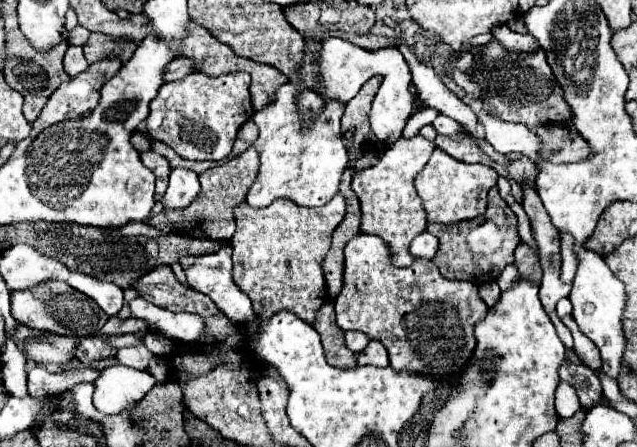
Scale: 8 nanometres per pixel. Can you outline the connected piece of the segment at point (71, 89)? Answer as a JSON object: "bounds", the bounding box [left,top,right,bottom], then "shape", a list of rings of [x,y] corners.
{"bounds":[17,56,121,150],"shape":[[[109,56],[109,58],[103,58],[103,60],[95,62],[95,64],[91,64],[85,72],[77,74],[77,76],[71,78],[69,82],[63,82],[63,84],[51,94],[51,98],[49,98],[47,106],[41,110],[39,118],[31,124],[31,134],[29,134],[25,140],[21,140],[21,142],[17,144],[17,150],[25,150],[25,148],[37,138],[37,134],[41,134],[45,128],[49,128],[49,126],[53,126],[53,124],[59,124],[59,122],[63,122],[63,120],[79,118],[83,112],[93,110],[93,108],[99,104],[99,100],[101,100],[101,88],[103,88],[103,84],[105,84],[105,80],[109,80],[113,74],[117,74],[119,68],[121,68],[119,58],[111,58],[111,56]]]}

